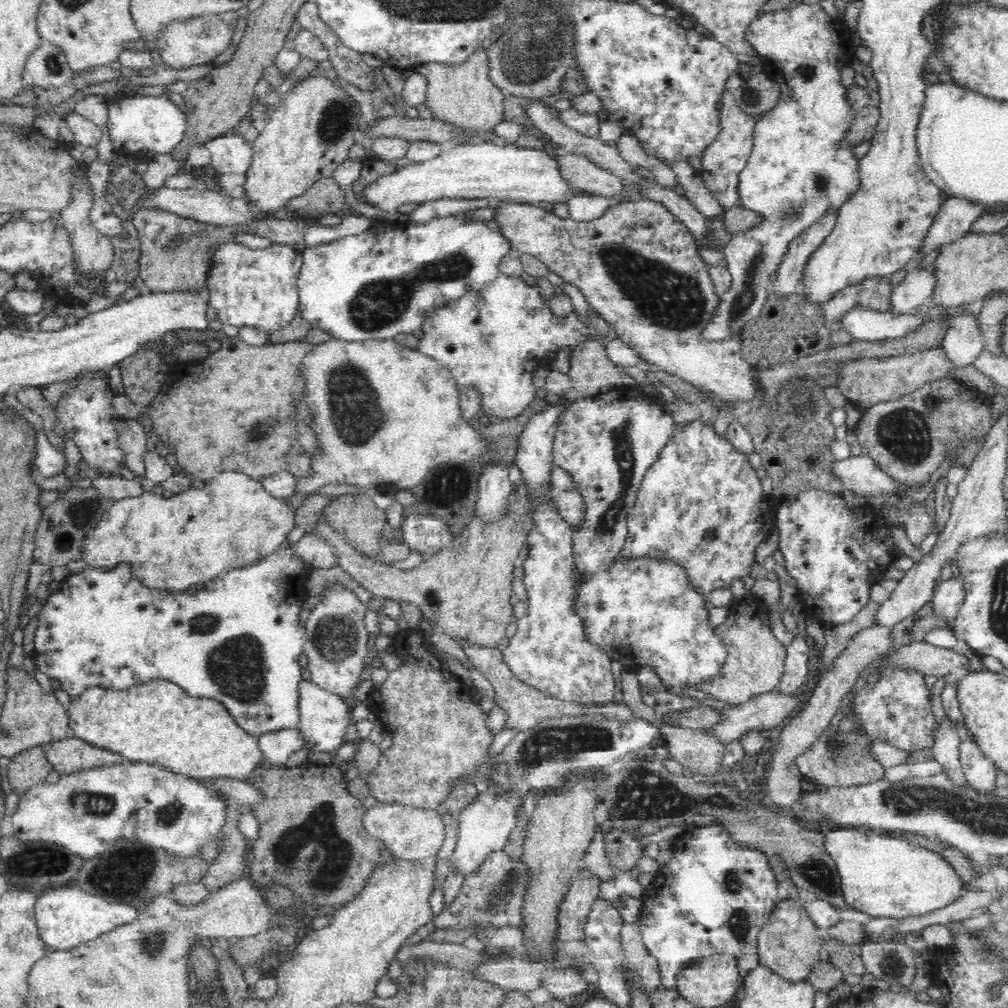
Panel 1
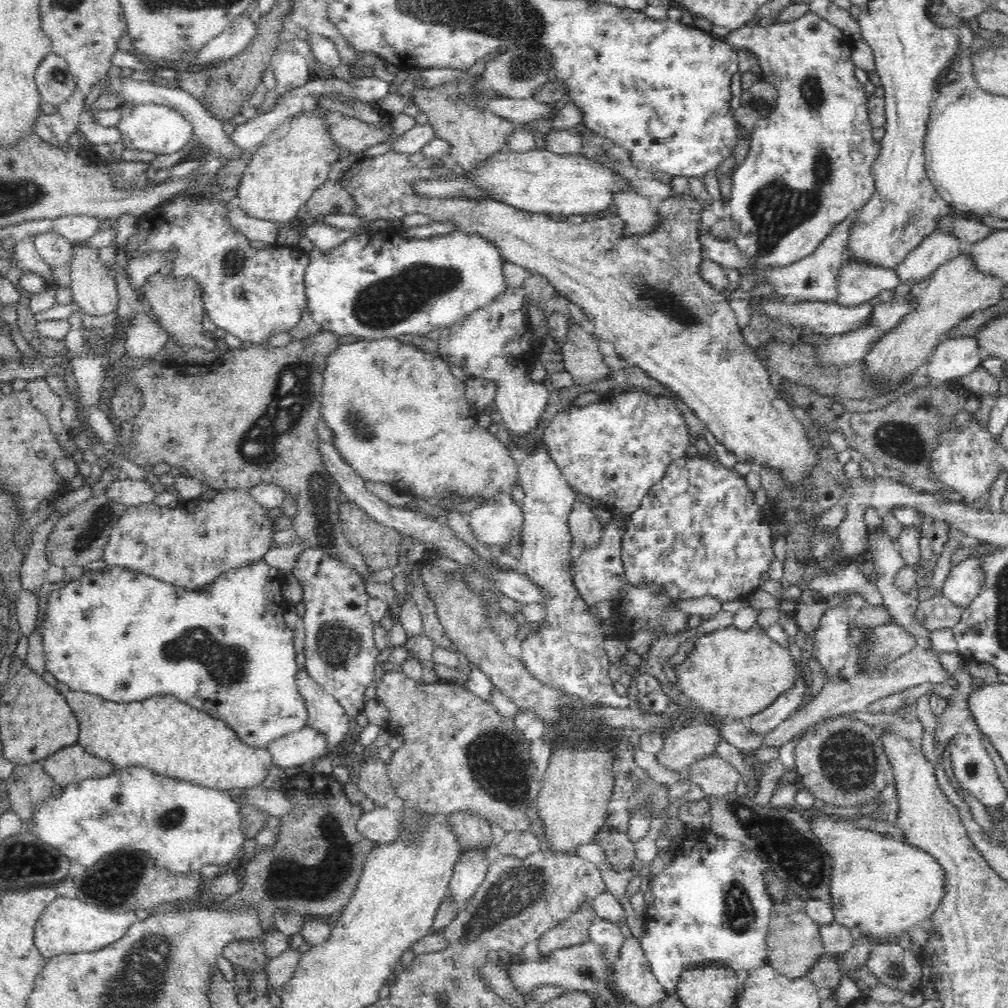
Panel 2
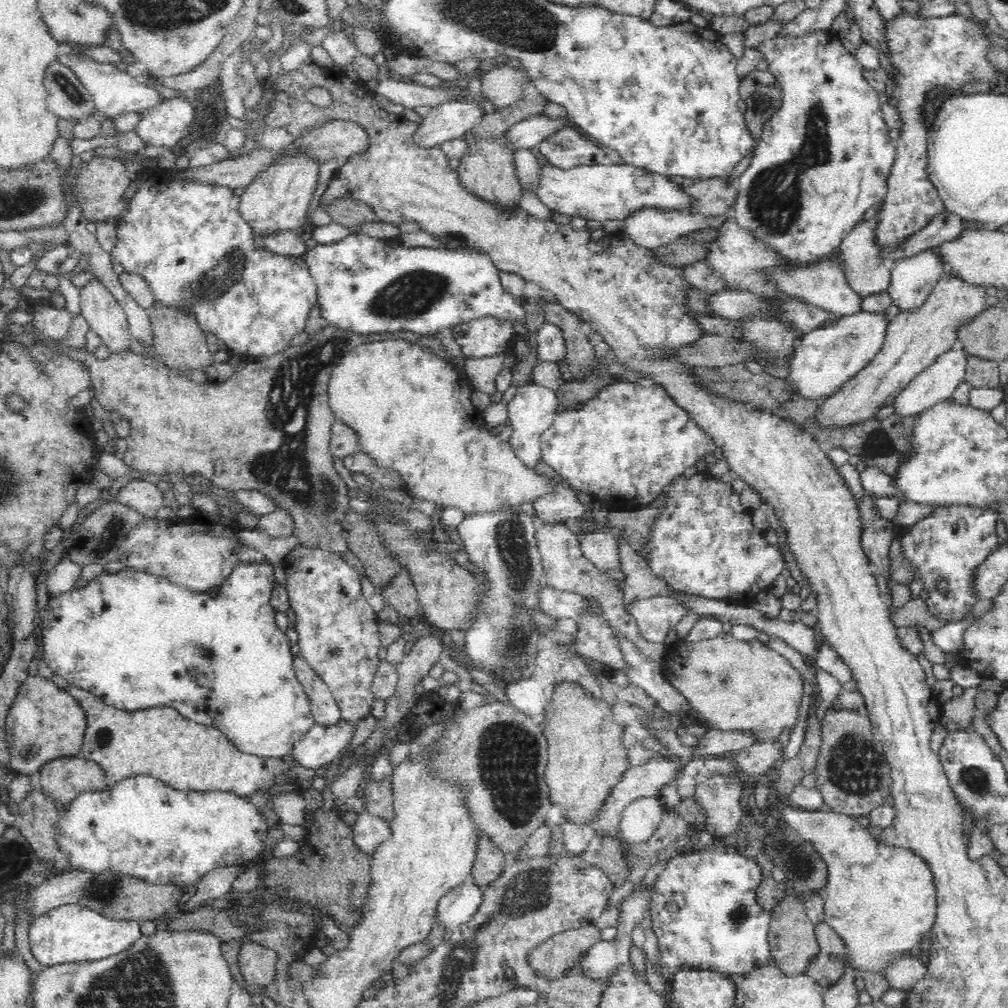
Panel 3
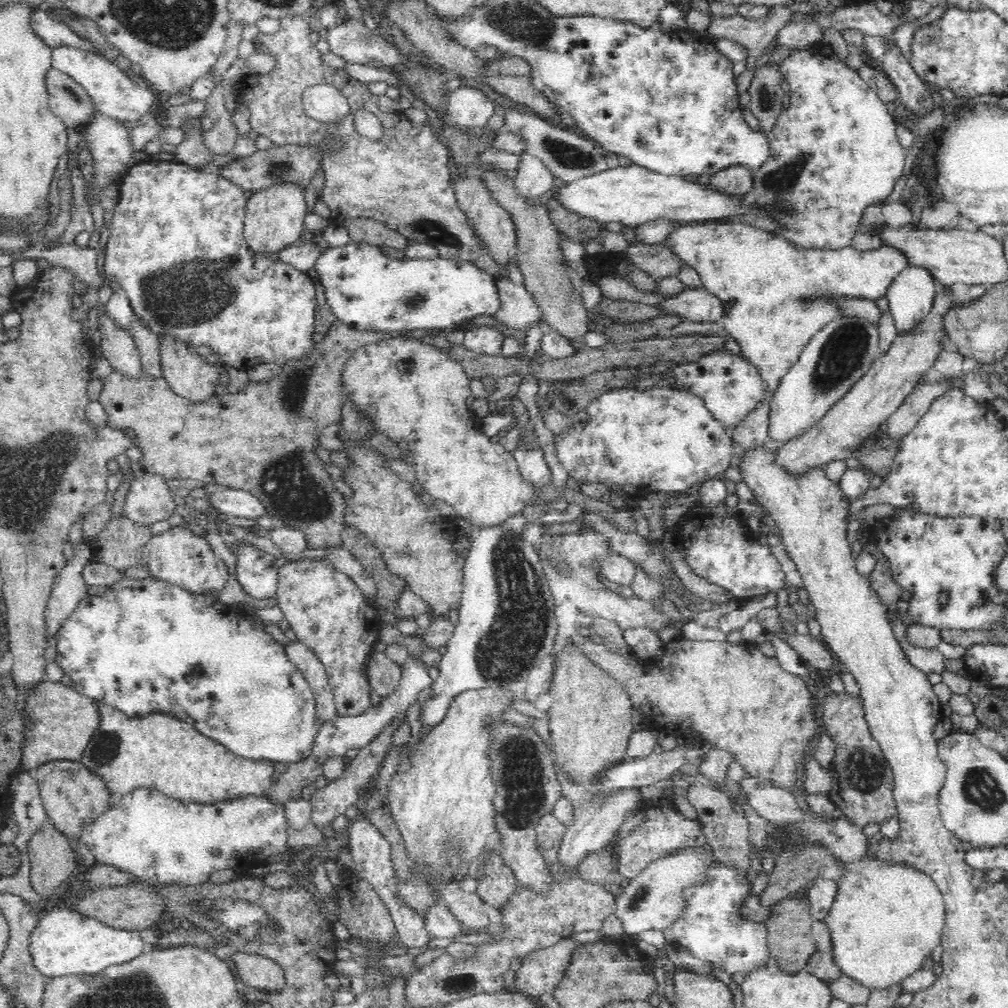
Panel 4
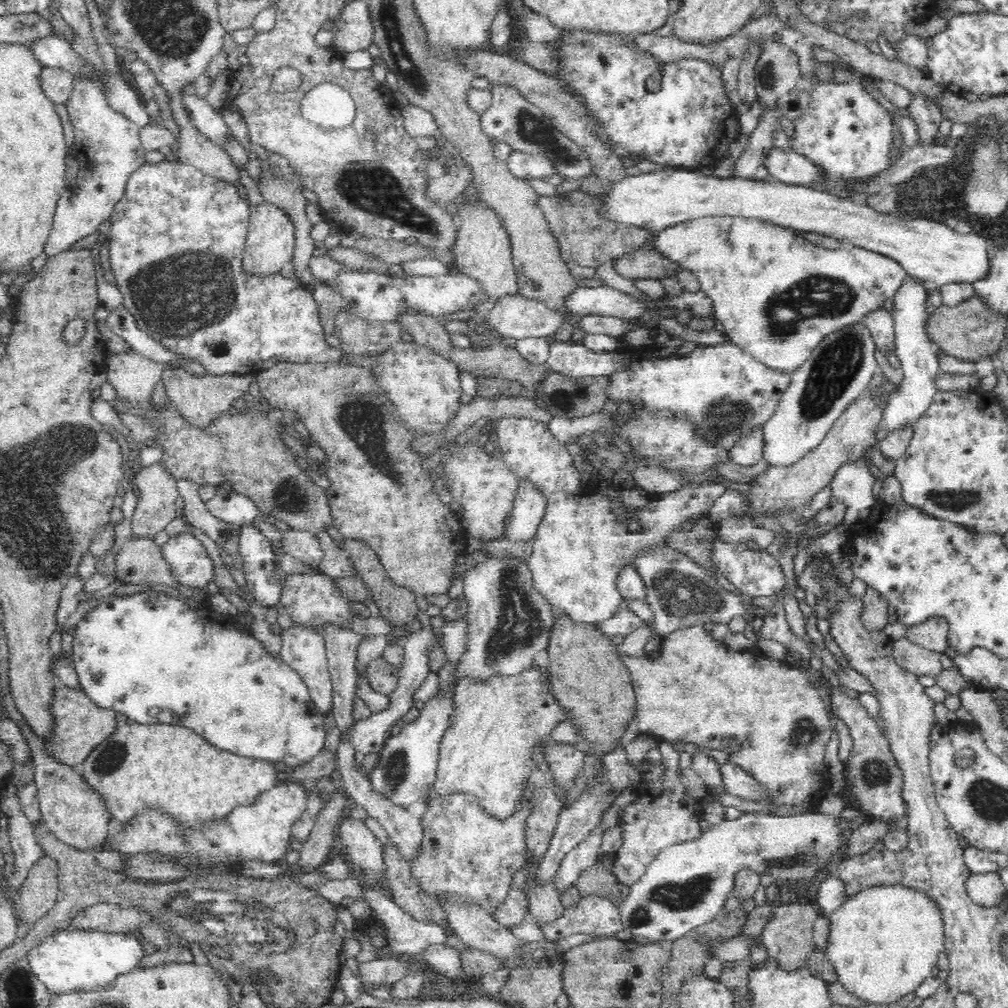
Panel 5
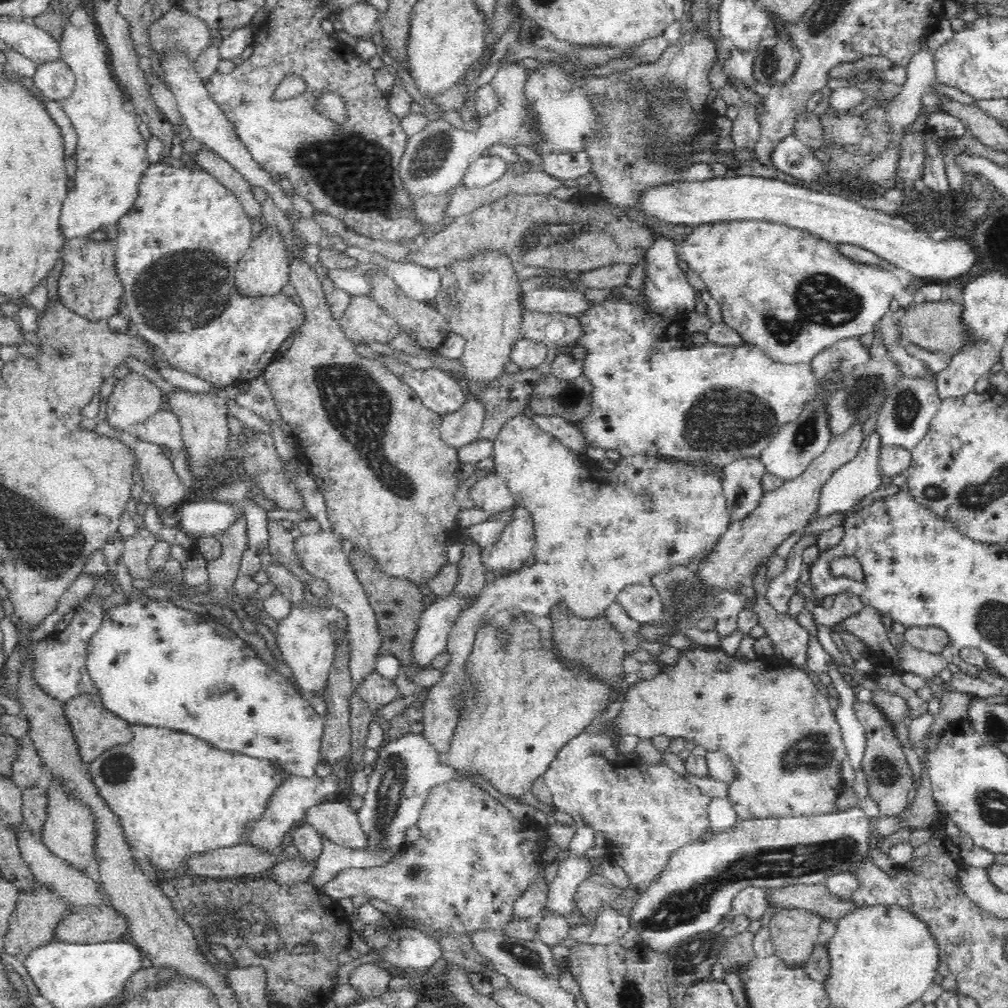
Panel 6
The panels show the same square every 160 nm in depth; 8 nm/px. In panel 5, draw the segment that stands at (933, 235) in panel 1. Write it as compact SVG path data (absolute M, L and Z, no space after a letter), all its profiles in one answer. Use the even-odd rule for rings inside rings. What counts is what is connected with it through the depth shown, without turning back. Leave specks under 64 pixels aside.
M906 278L901 288L896 290L893 296L893 329L895 340L895 354L900 359L903 370L903 381L898 385L898 390L890 394L888 404L884 410L883 423L886 430L891 431L905 425L906 423L917 423L918 418L929 408L933 396L938 392L935 378L938 372L938 359L935 346L931 344L926 329L928 313L928 291L918 278Z

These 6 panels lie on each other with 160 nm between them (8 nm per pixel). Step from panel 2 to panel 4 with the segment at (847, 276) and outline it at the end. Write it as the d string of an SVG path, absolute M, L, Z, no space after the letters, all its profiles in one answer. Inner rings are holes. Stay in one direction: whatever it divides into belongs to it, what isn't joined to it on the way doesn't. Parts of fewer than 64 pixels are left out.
M883 202L872 204L864 210L864 217L860 221L859 229L854 233L851 247L856 250L878 250L882 246L880 230L887 226L882 214Z

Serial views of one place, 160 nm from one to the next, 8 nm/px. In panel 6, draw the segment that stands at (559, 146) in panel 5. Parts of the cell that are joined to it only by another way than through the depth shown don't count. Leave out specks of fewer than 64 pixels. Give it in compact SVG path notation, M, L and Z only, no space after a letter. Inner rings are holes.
M503 58L497 73L490 80L494 94L497 96L497 107L480 118L478 130L458 130L443 118L433 118L424 130L410 137L404 157L401 161L400 175L406 191L414 198L426 194L442 194L453 190L463 183L466 170L482 157L484 150L494 145L506 148L544 149L545 134L541 134L540 115L530 104L526 95L528 69L521 62Z

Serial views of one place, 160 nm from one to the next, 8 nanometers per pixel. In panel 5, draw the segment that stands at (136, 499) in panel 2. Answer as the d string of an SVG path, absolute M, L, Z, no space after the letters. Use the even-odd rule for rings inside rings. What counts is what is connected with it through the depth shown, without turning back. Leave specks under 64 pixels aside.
M158 462L138 468L135 486L140 490L132 516L131 532L138 536L154 536L176 518L178 481Z

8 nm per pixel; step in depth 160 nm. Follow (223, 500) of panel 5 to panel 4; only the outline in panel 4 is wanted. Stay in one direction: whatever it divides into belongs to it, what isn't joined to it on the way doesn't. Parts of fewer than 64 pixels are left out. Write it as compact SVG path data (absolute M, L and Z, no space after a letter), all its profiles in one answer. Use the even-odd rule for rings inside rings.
M221 488L209 495L211 505L220 513L243 518L258 518L267 514L262 501L250 491Z

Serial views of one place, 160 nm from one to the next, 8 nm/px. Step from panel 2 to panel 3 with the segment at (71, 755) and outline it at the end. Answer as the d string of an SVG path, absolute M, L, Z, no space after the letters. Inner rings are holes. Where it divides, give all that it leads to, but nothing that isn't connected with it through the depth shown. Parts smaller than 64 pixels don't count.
M65 756L46 763L38 773L38 782L64 808L82 791L108 788L106 773L100 763L82 756Z

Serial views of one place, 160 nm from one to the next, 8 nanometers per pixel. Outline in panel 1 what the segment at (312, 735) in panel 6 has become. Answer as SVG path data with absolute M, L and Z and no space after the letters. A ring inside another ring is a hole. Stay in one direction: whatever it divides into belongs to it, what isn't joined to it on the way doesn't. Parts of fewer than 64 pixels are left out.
M282 546L266 558L252 563L250 566L235 568L224 571L210 582L201 585L199 591L193 594L186 592L167 592L167 590L152 590L142 586L131 573L131 565L128 562L121 562L112 569L100 569L88 565L79 574L68 575L59 581L59 585L53 590L47 599L46 605L39 611L38 629L35 636L35 651L37 668L40 672L48 675L50 679L56 679L62 683L62 689L72 699L82 696L92 686L102 686L114 690L126 690L136 684L148 682L152 678L164 678L184 688L190 695L200 697L212 697L224 703L230 714L240 727L248 733L260 736L264 733L274 732L278 729L297 728L299 721L299 689L302 680L302 666L300 665L300 654L303 652L307 640L307 630L300 622L302 604L308 598L306 580L315 566L300 557L290 546Z

